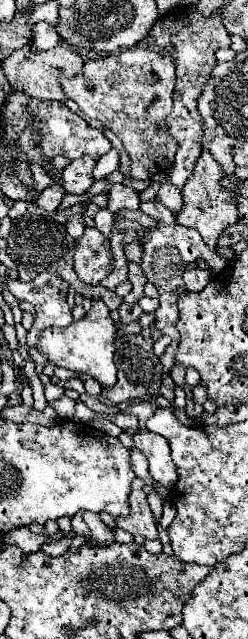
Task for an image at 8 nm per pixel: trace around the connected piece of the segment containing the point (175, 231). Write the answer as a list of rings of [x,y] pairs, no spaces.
[[[158,223],[158,227],[152,229],[150,239],[144,243],[144,253],[142,253],[142,263],[140,265],[142,265],[148,281],[160,293],[160,297],[158,297],[160,299],[160,307],[154,313],[154,317],[156,317],[154,327],[172,337],[172,343],[168,345],[166,353],[160,357],[164,373],[170,373],[170,369],[174,365],[174,353],[176,353],[176,347],[178,347],[178,331],[176,331],[174,325],[178,321],[176,301],[184,293],[182,273],[184,273],[184,269],[186,269],[188,263],[192,263],[196,259],[204,259],[206,263],[210,263],[210,257],[212,257],[212,251],[206,247],[206,243],[202,241],[200,233],[196,229],[188,229],[188,227],[182,227],[182,225],[164,225],[164,223]]]

